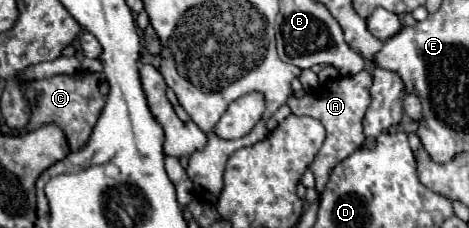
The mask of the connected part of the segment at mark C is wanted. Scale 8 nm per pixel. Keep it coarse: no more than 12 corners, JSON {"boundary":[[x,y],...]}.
{"boundary":[[96,73],[28,81],[22,131],[58,125],[78,151],[104,107]]}

